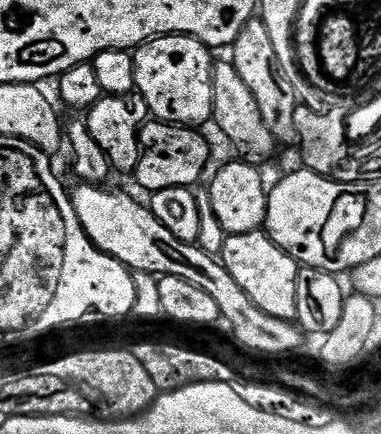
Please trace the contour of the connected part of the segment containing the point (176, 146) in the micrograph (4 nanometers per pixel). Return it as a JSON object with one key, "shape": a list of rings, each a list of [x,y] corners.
{"shape":[[[148,120],[140,128],[140,159],[134,171],[136,182],[147,192],[162,188],[195,187],[208,166],[208,142],[196,128],[174,128],[170,122]]]}

